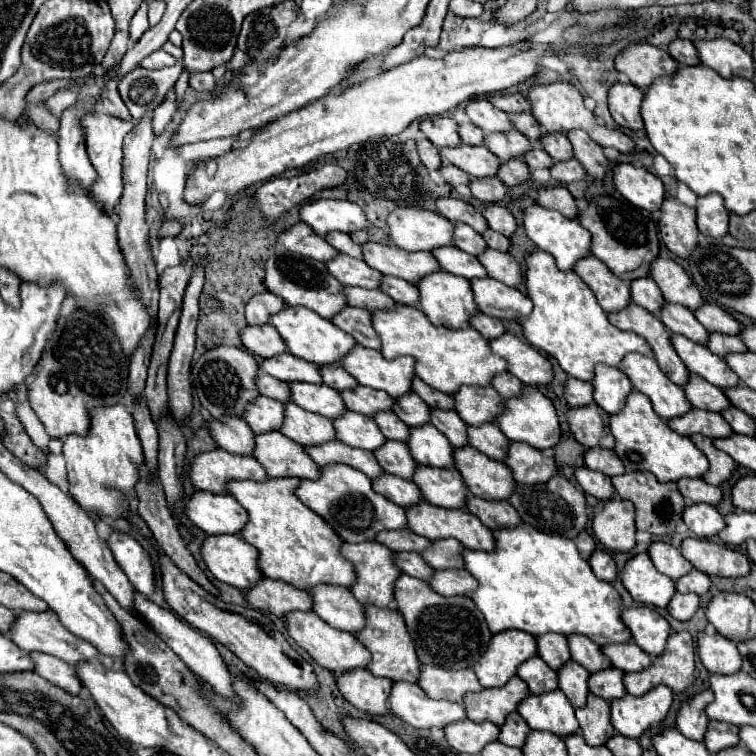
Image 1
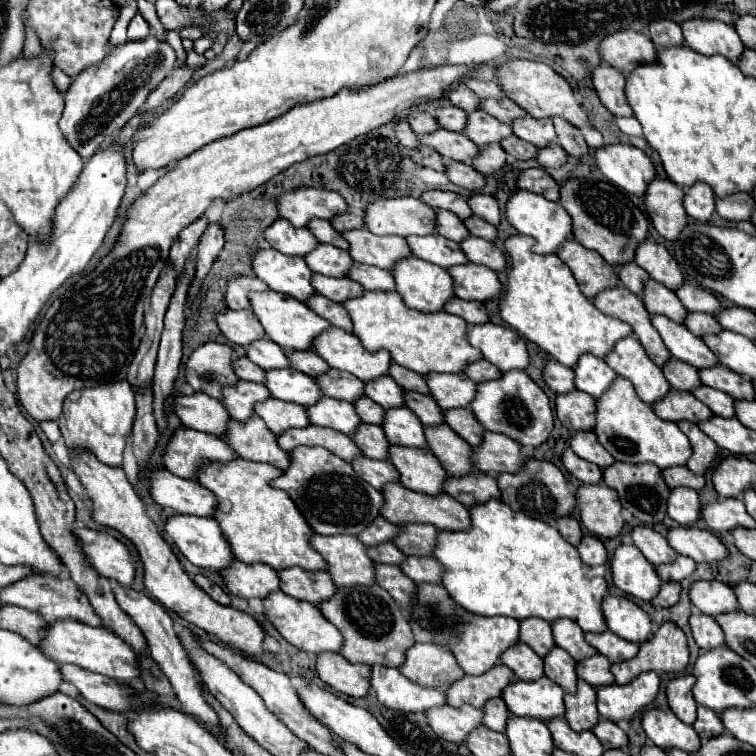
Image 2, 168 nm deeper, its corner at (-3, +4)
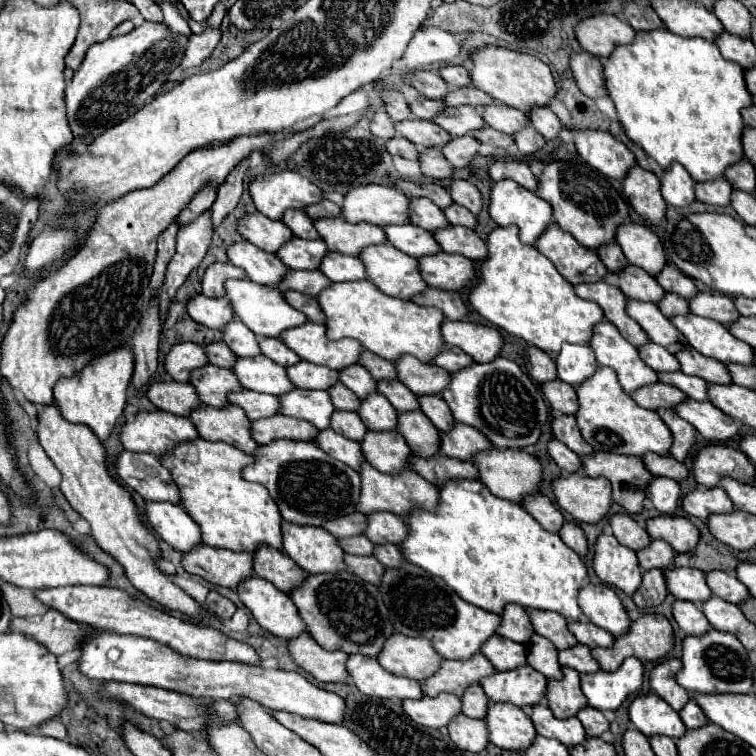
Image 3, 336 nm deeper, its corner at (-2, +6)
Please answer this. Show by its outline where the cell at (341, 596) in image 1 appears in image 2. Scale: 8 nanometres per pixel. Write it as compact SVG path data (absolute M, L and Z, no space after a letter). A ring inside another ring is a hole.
M299 567L279 571L281 591L311 605L319 605L335 595L337 585L327 571L305 571Z

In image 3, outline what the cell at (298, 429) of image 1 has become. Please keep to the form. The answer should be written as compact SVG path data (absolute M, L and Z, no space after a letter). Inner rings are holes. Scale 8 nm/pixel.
M248 389L228 393L228 403L242 407L250 421L256 421L262 417L272 417L278 413L278 407L280 407L278 399L274 395L264 395L264 393L256 393L256 391L248 391Z

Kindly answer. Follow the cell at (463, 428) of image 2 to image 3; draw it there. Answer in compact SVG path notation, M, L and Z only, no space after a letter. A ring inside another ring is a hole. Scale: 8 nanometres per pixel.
M418 395L420 411L432 421L432 425L440 431L448 431L456 421L450 415L448 405L438 395Z

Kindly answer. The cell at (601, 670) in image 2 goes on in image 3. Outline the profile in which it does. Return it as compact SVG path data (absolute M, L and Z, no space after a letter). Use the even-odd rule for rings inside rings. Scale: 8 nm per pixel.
M578 643L570 649L558 651L558 661L560 661L560 665L576 669L578 673L594 673L600 669L598 663L594 661L594 657L590 655L590 649L582 643Z

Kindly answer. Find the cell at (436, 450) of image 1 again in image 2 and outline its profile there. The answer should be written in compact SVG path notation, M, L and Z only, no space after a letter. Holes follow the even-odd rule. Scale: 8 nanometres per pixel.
M409 407L389 409L385 413L383 431L391 445L405 445L405 447L427 447L423 437L423 423Z

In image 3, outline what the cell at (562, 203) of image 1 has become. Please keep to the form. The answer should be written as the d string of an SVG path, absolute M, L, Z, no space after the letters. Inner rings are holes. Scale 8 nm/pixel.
M494 161L494 163L488 165L488 175L494 181L512 179L518 185L530 189L530 191L536 189L536 177L528 169L528 165L520 163L520 161Z

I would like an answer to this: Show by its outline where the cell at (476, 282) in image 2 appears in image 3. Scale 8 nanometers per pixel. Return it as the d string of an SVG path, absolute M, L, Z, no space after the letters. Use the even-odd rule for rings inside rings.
M444 251L418 259L418 269L430 287L446 291L460 291L476 277L476 269L470 259Z

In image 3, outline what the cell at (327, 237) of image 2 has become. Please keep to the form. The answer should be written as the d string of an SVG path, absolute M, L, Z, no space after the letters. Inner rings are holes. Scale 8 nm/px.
M288 209L282 217L282 223L296 235L296 237L302 237L302 239L320 239L314 225L312 225L312 219L300 211L300 209Z

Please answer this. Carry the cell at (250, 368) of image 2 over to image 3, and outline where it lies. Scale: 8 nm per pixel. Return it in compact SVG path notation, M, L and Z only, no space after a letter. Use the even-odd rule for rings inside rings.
M214 341L214 343L204 345L204 351L206 351L206 357L208 357L208 363L212 363L216 367L230 369L236 361L236 355L222 341Z

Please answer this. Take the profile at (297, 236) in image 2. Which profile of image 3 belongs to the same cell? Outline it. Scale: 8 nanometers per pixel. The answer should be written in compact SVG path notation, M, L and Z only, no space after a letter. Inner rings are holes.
M254 211L254 213L246 213L238 225L236 231L250 241L252 245L268 251L268 253L276 253L282 243L286 243L288 239L292 239L290 229L282 223L282 221L274 221L268 219L266 215Z

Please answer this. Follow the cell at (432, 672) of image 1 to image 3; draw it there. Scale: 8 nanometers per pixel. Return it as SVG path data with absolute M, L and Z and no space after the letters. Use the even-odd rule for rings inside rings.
M394 633L388 641L384 641L384 647L376 659L386 671L416 681L436 673L442 663L442 657L430 647L430 641L400 633Z

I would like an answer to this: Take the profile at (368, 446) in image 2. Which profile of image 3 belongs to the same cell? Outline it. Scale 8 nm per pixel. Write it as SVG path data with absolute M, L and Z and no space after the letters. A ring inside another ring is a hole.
M334 411L334 417L330 417L330 429L352 441L362 441L366 433L366 425L354 411Z

